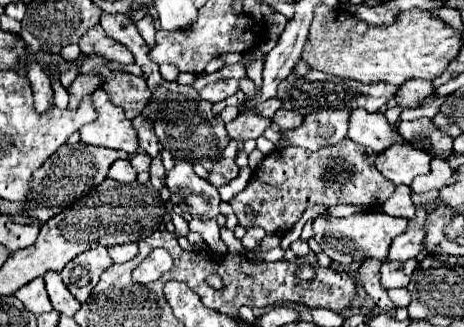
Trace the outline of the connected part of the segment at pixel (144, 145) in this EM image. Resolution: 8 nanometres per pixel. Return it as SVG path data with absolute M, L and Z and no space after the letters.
M137 115L133 119L133 127L137 131L137 139L139 139L139 151L143 153L149 153L151 157L157 157L159 153L159 143L157 143L157 137L155 137L155 131L153 131L153 125L147 117L143 115Z

